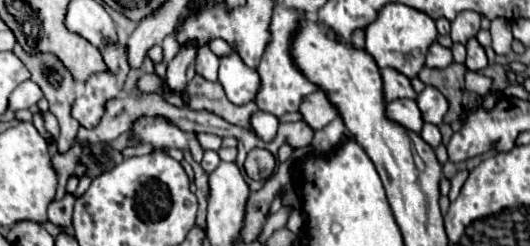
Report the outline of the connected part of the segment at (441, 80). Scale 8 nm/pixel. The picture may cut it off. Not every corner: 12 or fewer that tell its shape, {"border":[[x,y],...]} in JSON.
{"border":[[466,65],[446,69],[424,67],[424,85],[448,99],[446,123],[460,119]]}

